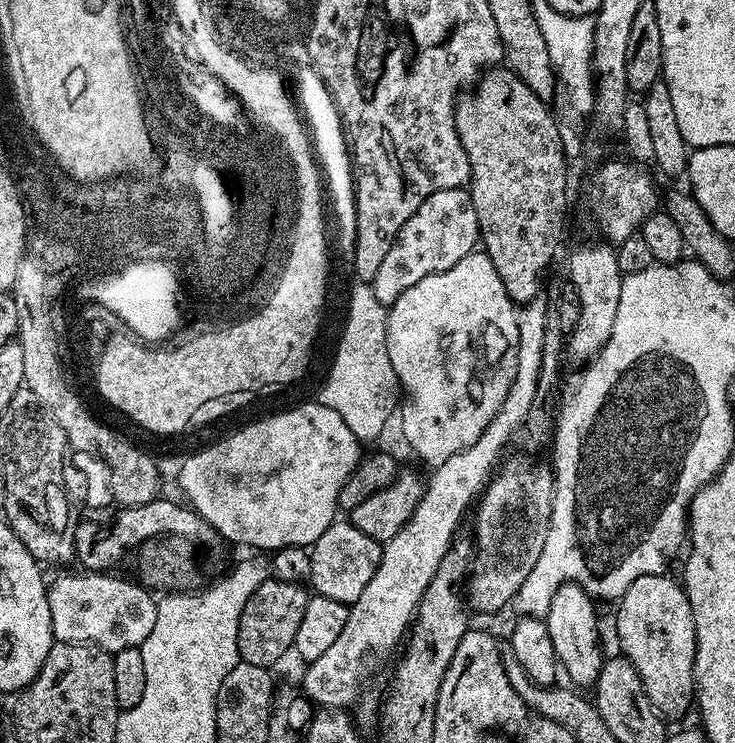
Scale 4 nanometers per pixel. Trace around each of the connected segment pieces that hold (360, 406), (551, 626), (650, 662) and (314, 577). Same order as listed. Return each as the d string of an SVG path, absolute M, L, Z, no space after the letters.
M360 282L355 285L348 300L348 317L344 320L344 333L332 360L332 369L324 380L324 389L318 396L319 403L330 406L342 414L342 422L350 426L352 433L362 442L376 440L384 432L388 419L393 419L402 399L400 383L390 366L390 354L386 346L388 314L385 305L378 302L371 287Z
M571 582L563 584L550 600L550 610L546 617L550 642L554 642L563 675L568 675L573 685L584 684L587 680L588 683L595 682L606 659L605 653L600 653L600 632L596 629L596 608L592 600L593 597L580 585Z
M668 574L659 576L643 576L642 578L634 578L634 582L628 584L628 588L619 597L620 609L616 612L616 636L620 639L619 651L634 666L634 670L638 670L638 674L644 683L646 694L650 698L650 702L656 708L656 711L665 718L671 716L684 716L688 712L688 707L693 707L694 693L696 690L696 631L694 630L694 614L690 610L690 602L688 595L684 592L683 587L679 583L676 584L671 580Z
M337 519L310 546L310 578L307 583L317 596L334 598L334 602L351 605L366 590L370 578L374 578L374 570L378 570L378 562L384 553L381 541L370 538L370 534L362 534L358 526L347 519Z

